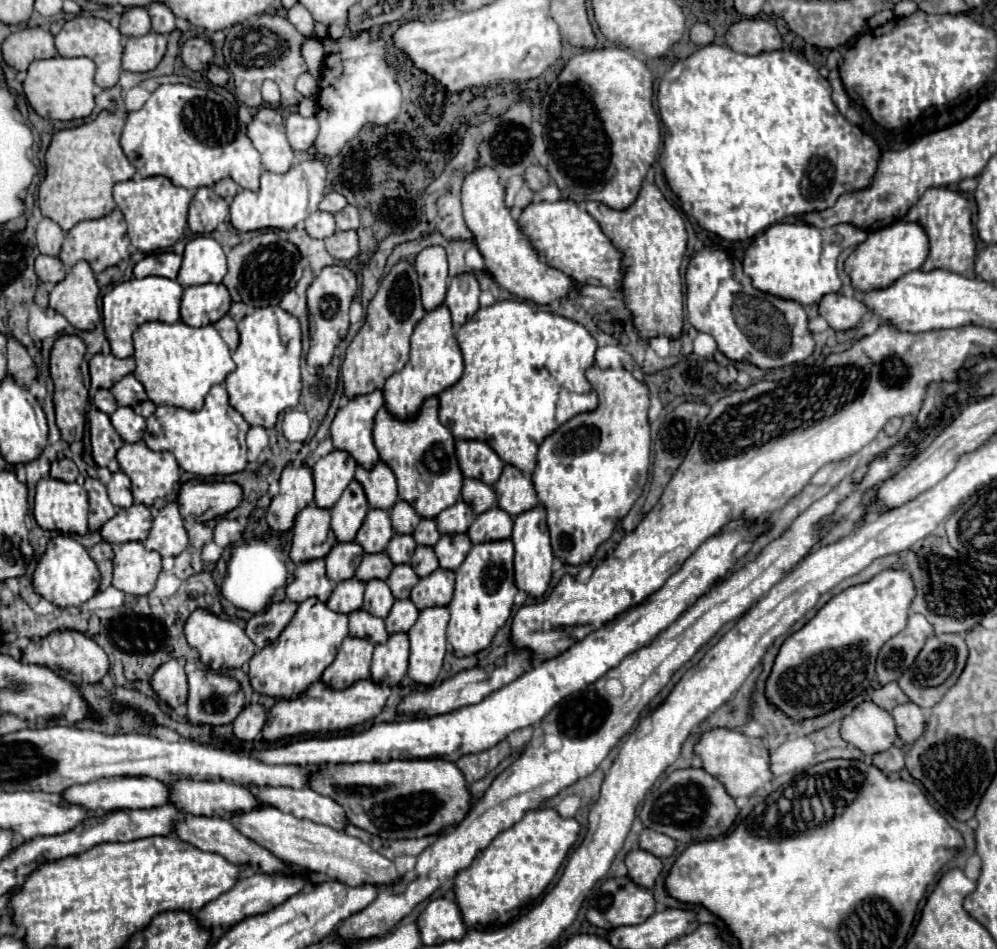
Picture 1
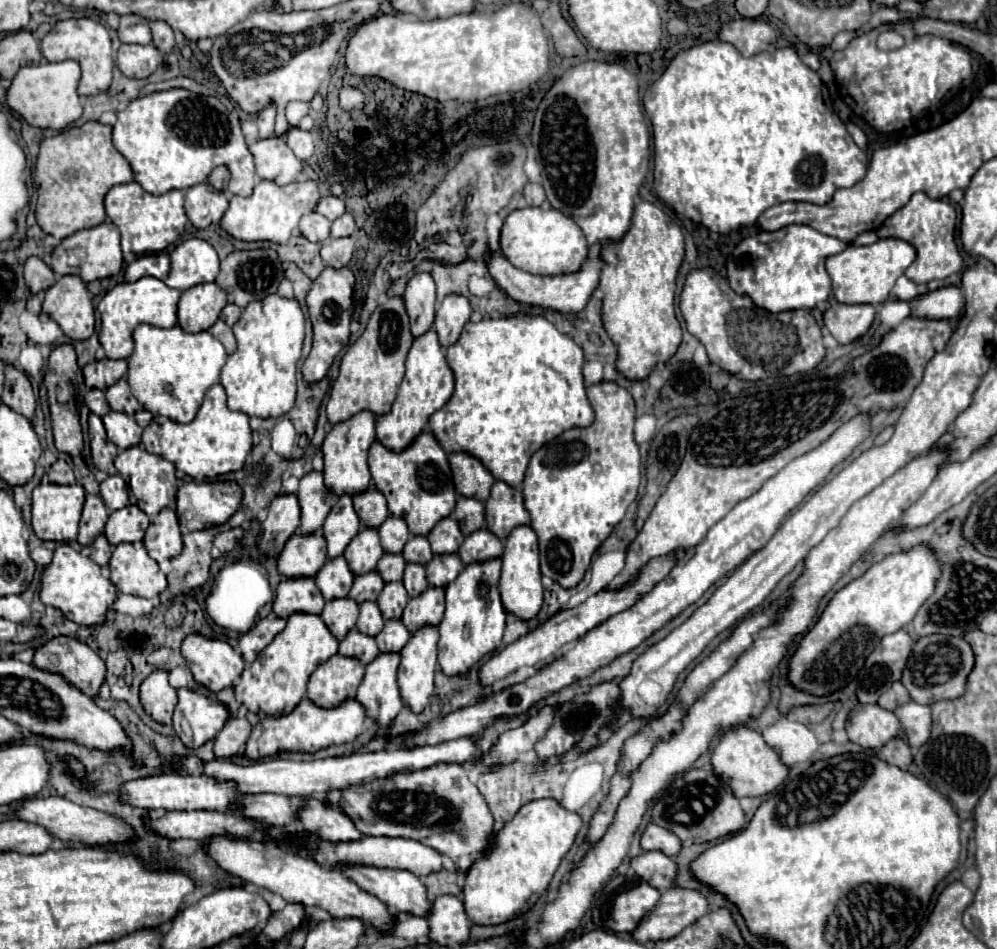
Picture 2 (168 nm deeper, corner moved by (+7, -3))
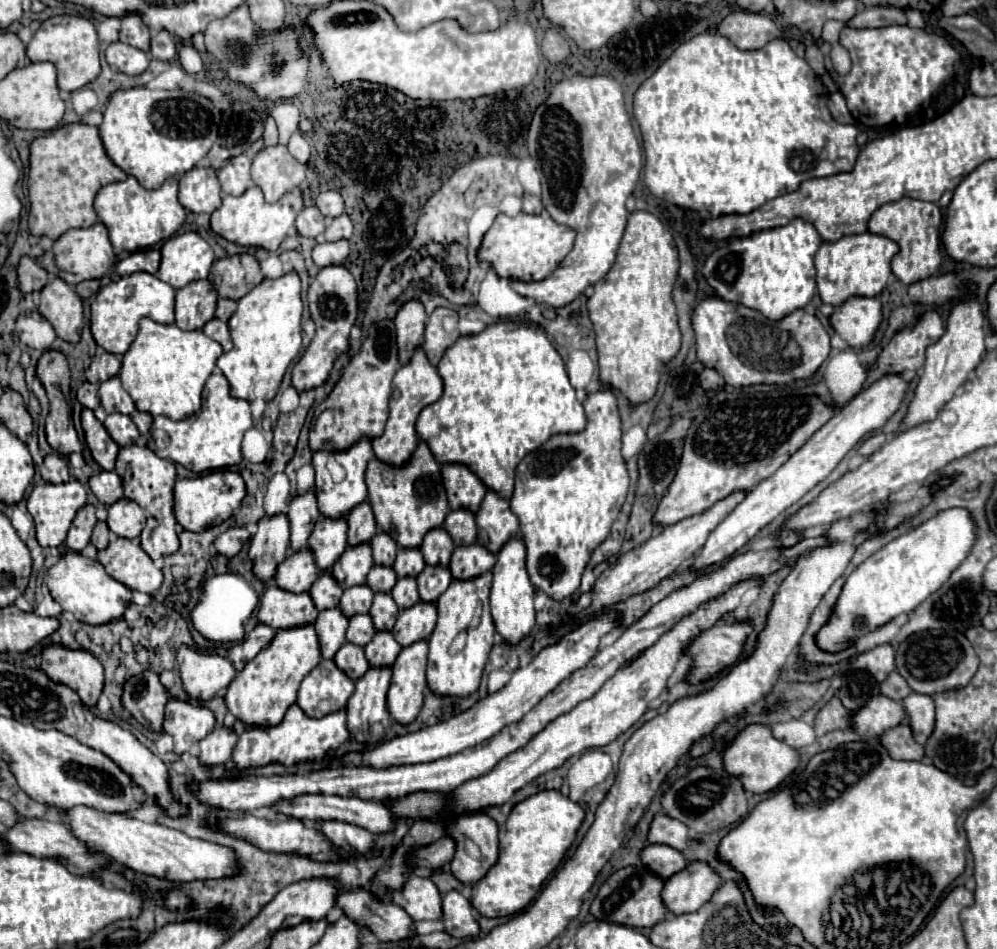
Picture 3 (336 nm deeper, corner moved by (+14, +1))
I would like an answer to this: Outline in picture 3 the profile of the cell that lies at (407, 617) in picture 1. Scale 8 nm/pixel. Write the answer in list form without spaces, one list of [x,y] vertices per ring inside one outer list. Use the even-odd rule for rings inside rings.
[[[377,631],[373,639],[365,645],[365,655],[371,667],[393,665],[401,651],[401,645],[393,639],[391,631]]]

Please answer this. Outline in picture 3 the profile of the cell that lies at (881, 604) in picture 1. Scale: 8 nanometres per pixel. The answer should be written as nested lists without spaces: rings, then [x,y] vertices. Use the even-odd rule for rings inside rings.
[[[947,509],[881,547],[847,577],[829,621],[815,635],[817,647],[827,653],[845,651],[859,637],[869,635],[891,619],[913,613],[949,579],[949,575],[969,555],[973,541],[975,525],[969,511]]]

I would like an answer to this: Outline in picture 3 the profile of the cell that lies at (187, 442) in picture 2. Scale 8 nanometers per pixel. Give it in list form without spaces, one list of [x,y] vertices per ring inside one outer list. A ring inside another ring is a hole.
[[[213,373],[203,389],[203,403],[197,413],[183,421],[155,417],[147,433],[147,447],[161,459],[171,459],[193,473],[207,469],[221,469],[241,463],[241,439],[253,427],[249,403],[229,395],[229,383],[221,373]]]

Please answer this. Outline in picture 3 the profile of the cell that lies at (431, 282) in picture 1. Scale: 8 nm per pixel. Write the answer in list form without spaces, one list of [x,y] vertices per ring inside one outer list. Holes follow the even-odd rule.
[[[409,299],[403,303],[395,315],[397,327],[397,345],[399,345],[399,363],[407,363],[413,351],[423,343],[425,331],[425,307],[419,299]]]

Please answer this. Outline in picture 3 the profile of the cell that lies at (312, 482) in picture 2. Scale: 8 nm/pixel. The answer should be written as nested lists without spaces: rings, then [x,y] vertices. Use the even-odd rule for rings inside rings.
[[[311,487],[305,493],[295,495],[291,499],[287,517],[289,517],[289,523],[291,523],[291,549],[299,551],[301,547],[307,545],[307,539],[313,531],[313,525],[321,517],[319,507],[317,507],[315,487]]]

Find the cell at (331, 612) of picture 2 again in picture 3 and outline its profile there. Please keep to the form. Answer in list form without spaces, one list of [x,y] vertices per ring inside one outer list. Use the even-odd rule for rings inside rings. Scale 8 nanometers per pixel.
[[[339,607],[335,609],[323,609],[317,615],[317,621],[313,623],[319,643],[321,643],[321,655],[323,659],[333,659],[337,647],[345,643],[345,633],[349,627],[349,617],[343,615]]]

